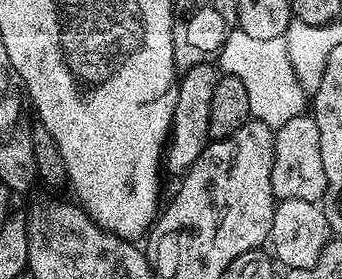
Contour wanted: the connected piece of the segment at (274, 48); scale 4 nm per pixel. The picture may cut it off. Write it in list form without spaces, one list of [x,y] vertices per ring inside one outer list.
[[[233,29],[224,43],[217,59],[220,71],[224,75],[239,78],[245,86],[250,117],[262,121],[271,129],[278,129],[291,118],[302,115],[309,104],[305,88],[295,78],[284,39],[251,38],[246,31]]]

